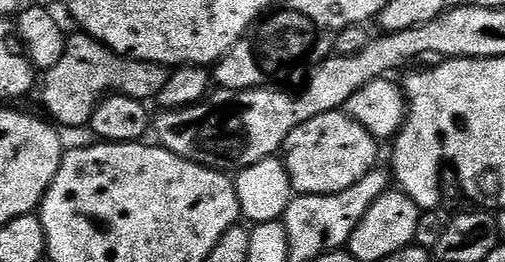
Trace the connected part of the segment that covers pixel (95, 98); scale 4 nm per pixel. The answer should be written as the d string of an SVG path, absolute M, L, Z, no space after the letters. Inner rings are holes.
M76 30L76 33L68 36L66 50L58 61L58 66L43 73L44 89L40 92L40 100L49 112L47 115L61 129L72 128L75 124L87 125L100 101L109 94L129 96L145 102L155 101L162 86L166 86L169 75L169 69L163 64L119 56L87 32Z

